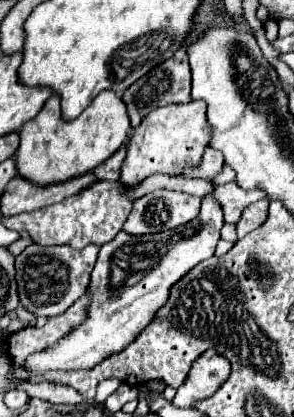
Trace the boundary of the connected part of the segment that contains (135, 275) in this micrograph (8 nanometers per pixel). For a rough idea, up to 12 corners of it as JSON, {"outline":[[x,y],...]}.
{"outline":[[224,225],[120,231],[92,271],[86,319],[30,355],[30,375],[92,369],[128,347]]}

